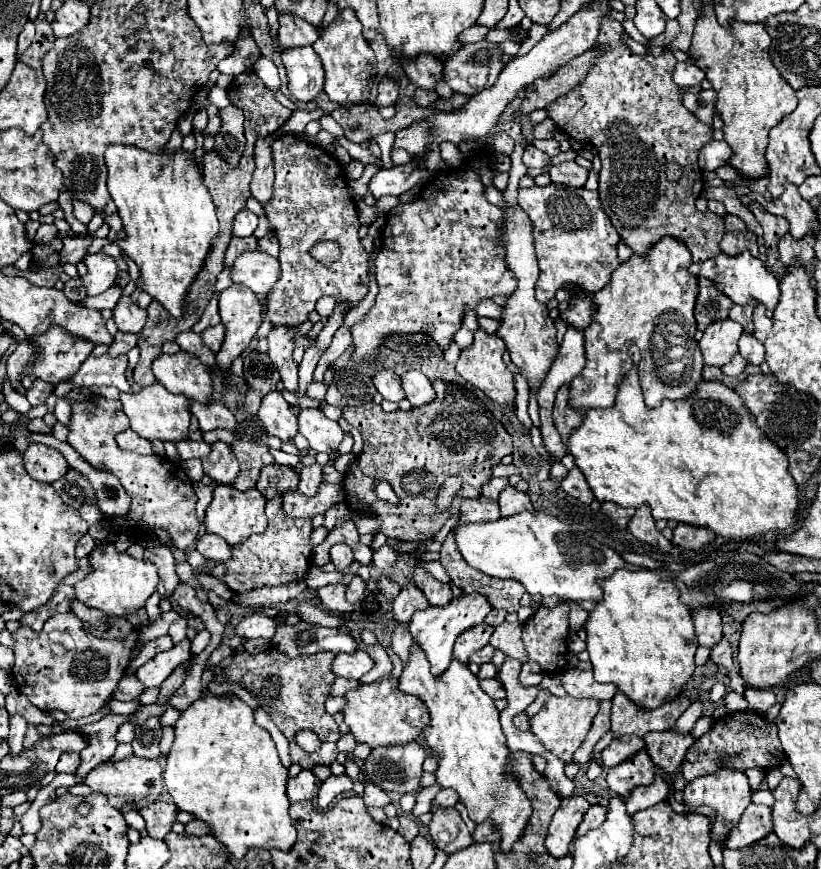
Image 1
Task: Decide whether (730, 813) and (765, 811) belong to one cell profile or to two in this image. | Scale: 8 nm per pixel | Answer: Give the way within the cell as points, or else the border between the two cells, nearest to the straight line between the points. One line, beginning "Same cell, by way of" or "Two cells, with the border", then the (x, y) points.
Two cells, with the border (724, 845), (729, 832), (737, 827), (743, 812), (752, 801)

